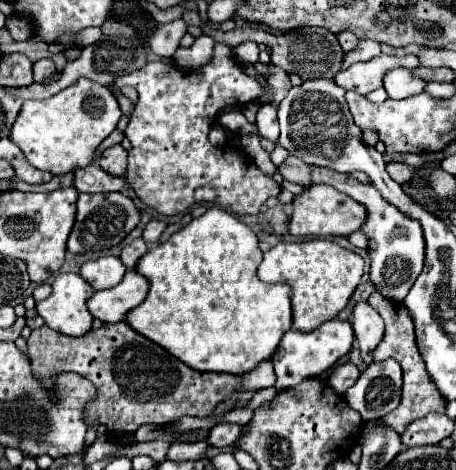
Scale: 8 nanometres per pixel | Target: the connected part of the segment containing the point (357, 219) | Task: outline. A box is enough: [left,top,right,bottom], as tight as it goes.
[288,184,366,236]

